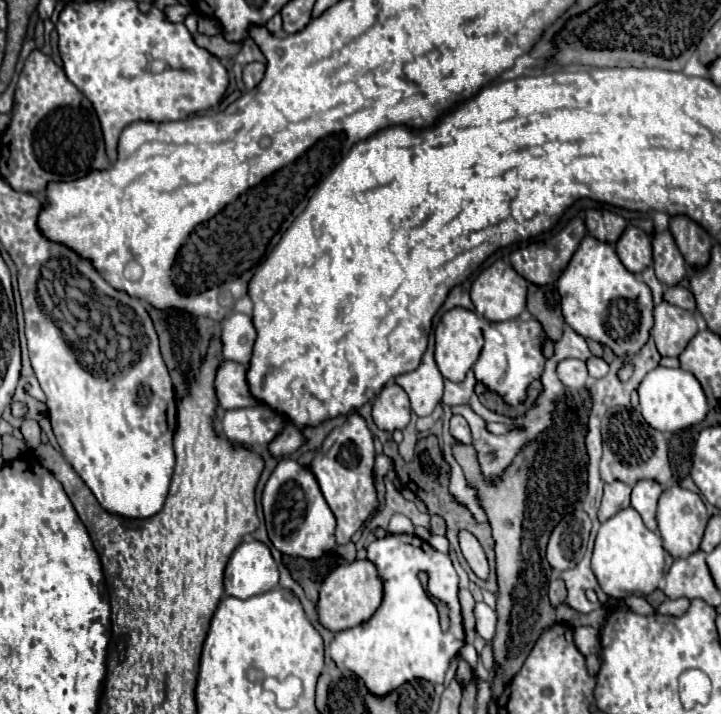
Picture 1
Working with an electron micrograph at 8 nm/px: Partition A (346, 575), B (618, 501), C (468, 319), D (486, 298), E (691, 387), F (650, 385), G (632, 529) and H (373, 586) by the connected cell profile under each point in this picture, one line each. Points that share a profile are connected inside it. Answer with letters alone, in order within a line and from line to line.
A H
B
C
D
E F
G

